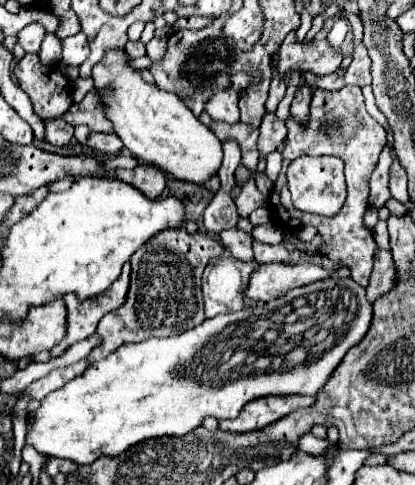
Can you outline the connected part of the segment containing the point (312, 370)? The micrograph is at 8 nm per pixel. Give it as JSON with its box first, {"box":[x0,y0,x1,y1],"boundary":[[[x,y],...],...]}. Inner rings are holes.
{"box":[26,278,372,464],"boundary":[[[326,278],[294,288],[286,296],[262,306],[214,316],[196,326],[196,330],[188,330],[180,336],[148,338],[140,344],[124,342],[108,358],[88,366],[82,376],[70,380],[64,388],[50,392],[42,400],[42,406],[34,412],[26,442],[42,454],[70,458],[78,464],[92,464],[102,456],[122,454],[142,440],[184,436],[202,426],[208,416],[218,420],[236,418],[240,410],[256,398],[270,394],[314,396],[328,378],[332,378],[344,354],[364,338],[370,322],[372,304],[366,298],[366,288],[352,278]],[[226,330],[230,334],[224,338],[222,334]]]}

